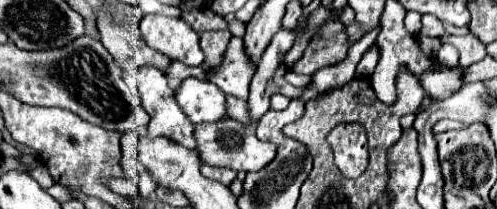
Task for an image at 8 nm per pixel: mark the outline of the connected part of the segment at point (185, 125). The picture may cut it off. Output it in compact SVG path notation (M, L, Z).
M143 67L139 73L137 73L137 85L139 85L139 91L141 91L141 99L143 99L143 107L145 111L149 113L151 121L147 125L147 133L149 137L167 137L179 145L185 145L187 149L197 149L195 145L195 137L193 137L193 129L195 125L189 121L189 117L185 117L183 109L179 109L177 101L175 101L175 95L173 95L173 89L167 85L167 77L155 69L155 67Z

